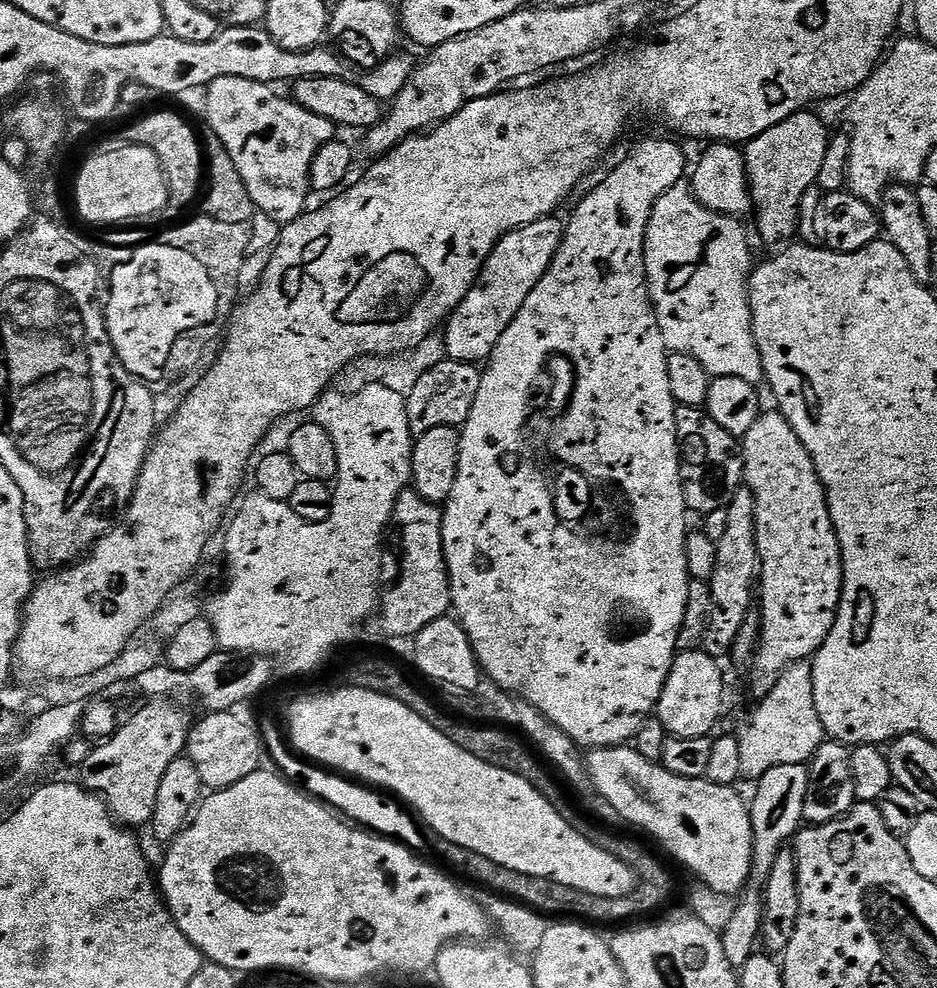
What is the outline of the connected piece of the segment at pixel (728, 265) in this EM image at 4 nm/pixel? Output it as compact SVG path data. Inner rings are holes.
M681 182L674 185L670 190L666 190L666 194L657 198L654 210L650 214L650 222L644 239L644 272L648 276L648 293L652 299L652 309L656 311L664 345L669 352L681 352L698 358L698 362L702 362L704 369L713 378L717 376L746 378L746 382L759 385L764 380L764 367L760 361L758 346L754 338L752 307L748 301L748 280L752 277L754 259L752 260L752 248L748 245L748 232L740 223L741 221L735 216L730 216L726 212L715 212L706 206L702 206L702 202L698 202L698 198L692 193L692 189L687 183Z

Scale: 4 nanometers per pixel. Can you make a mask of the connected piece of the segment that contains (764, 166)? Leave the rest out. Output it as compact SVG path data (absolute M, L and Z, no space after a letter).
M812 110L795 112L790 118L786 118L782 122L778 122L778 126L770 126L770 130L766 130L762 134L758 134L758 138L748 141L743 149L744 169L748 175L748 192L752 196L752 208L756 212L756 228L760 231L760 236L768 244L780 244L776 246L784 246L789 243L797 235L800 227L800 207L802 206L802 194L806 194L806 190L817 187L820 171L824 168L824 159L828 156L828 128L812 113Z

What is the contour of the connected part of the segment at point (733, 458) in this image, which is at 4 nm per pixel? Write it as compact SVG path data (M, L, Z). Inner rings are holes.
M676 405L674 418L676 437L680 447L680 477L684 483L684 504L689 513L707 514L730 506L731 499L744 484L744 454L741 441L730 430L722 430L714 418L710 418L707 407Z

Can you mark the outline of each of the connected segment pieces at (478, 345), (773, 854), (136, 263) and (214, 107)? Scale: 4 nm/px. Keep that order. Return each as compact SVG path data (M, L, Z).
M550 215L530 222L506 234L494 246L476 285L468 291L464 301L446 321L443 332L447 359L476 364L487 361L491 356L498 346L498 338L506 334L506 326L514 322L518 310L522 310L522 302L530 298L530 290L538 286L550 262L554 262L554 254L558 254L558 246L564 237L565 221L556 219L555 215Z
M778 766L774 770L766 770L766 774L762 774L760 779L755 781L754 788L756 788L756 793L750 796L750 811L752 814L752 872L748 876L746 887L739 893L736 909L734 910L734 918L727 923L720 938L722 950L726 950L726 958L730 962L730 966L737 970L744 966L748 959L757 951L760 938L760 924L764 920L764 887L770 878L770 870L774 867L774 861L778 859L778 854L802 827L807 785L808 769L804 766L794 768Z
M165 229L160 242L132 250L125 262L111 269L110 294L107 293L105 303L107 330L119 360L128 373L148 384L154 384L165 375L168 355L180 334L217 321L218 292L209 271L188 251L172 247L168 236L172 233Z
M218 78L210 82L204 96L204 112L208 115L207 127L226 146L230 158L234 158L234 166L238 166L238 174L242 174L242 182L246 182L246 190L250 190L250 198L256 204L257 212L265 212L281 226L303 216L306 211L308 196L310 197L310 166L314 162L314 154L326 142L337 135L337 125L331 124L318 114L310 114L295 99L287 95L279 96L277 89L271 84L254 82L250 78Z

